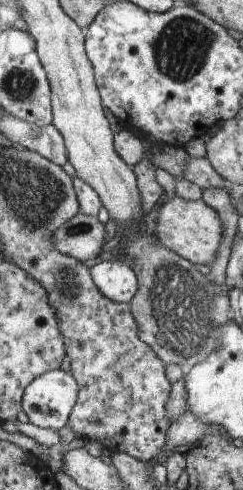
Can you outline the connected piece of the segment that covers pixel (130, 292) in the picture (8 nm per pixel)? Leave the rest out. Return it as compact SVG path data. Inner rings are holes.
M99 261L90 269L100 292L110 300L130 304L139 291L138 273L122 261Z

